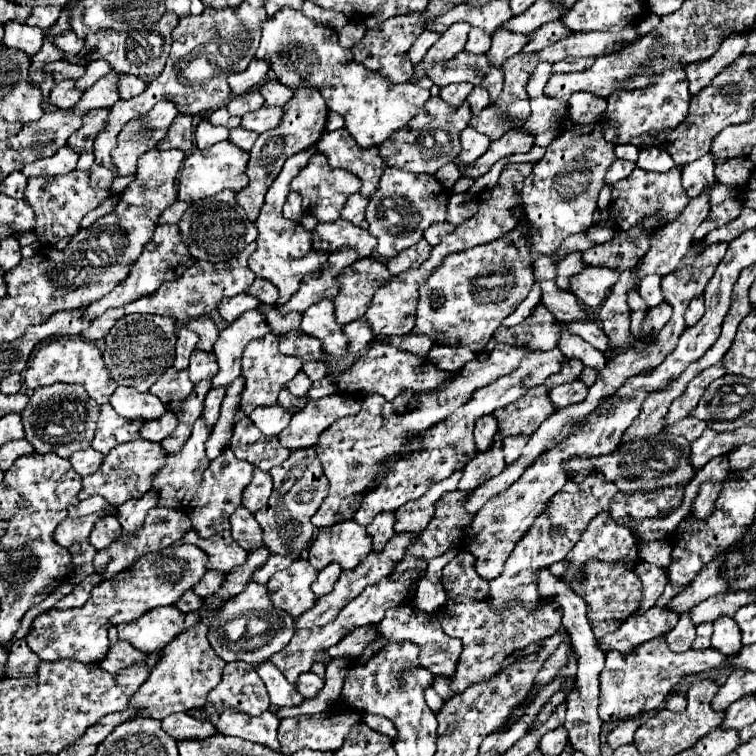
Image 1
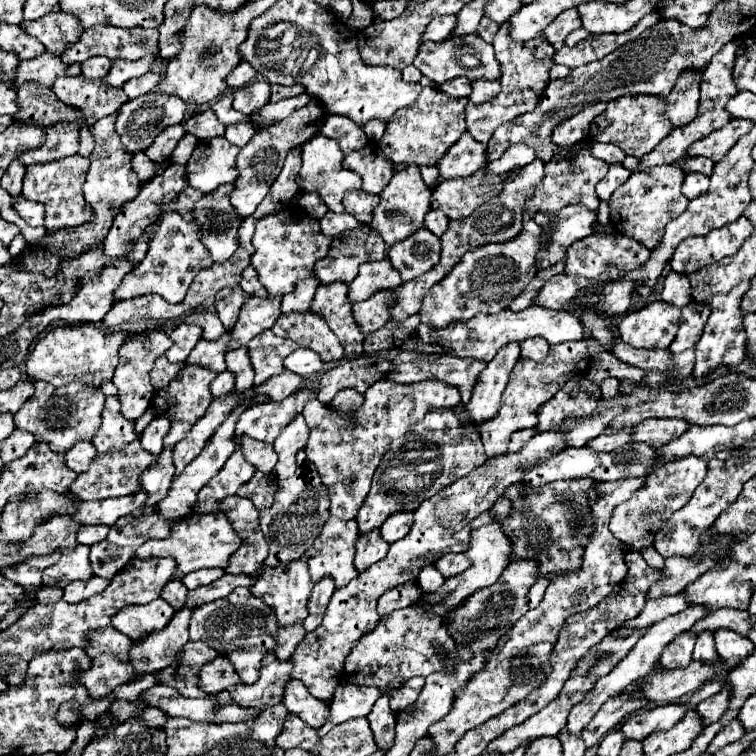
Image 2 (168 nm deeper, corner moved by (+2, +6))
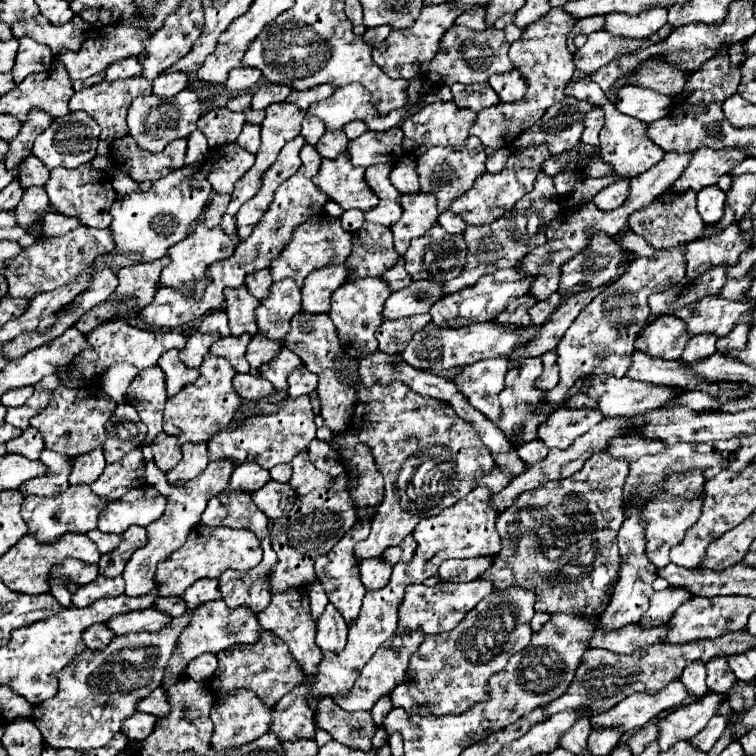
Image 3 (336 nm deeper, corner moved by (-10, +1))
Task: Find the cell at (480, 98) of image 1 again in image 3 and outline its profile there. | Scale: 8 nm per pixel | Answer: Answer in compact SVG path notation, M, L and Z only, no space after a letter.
M510 71L504 75L492 75L490 87L498 93L500 101L518 101L526 93L524 79L516 71Z

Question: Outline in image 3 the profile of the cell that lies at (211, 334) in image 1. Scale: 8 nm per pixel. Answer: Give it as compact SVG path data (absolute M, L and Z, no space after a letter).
M212 311L212 313L208 313L202 319L198 331L200 333L218 333L220 337L228 337L230 335L230 327L228 327L226 313L224 311Z

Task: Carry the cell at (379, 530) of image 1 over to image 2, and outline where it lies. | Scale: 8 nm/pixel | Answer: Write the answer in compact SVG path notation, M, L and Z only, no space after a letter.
M372 530L366 536L360 536L356 542L356 558L354 566L358 572L364 572L368 566L382 560L388 552L388 544L382 540L378 530Z

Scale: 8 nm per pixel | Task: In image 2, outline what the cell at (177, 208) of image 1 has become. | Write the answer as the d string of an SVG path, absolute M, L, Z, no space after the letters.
M186 186L184 192L180 192L180 196L174 200L176 212L178 212L182 218L186 218L188 222L194 220L194 218L192 218L192 206L196 204L196 200L200 200L200 196L202 196L202 192L196 192L192 186Z

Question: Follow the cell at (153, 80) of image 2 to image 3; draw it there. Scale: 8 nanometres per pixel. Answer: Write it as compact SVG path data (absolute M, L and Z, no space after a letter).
M176 71L176 73L164 73L160 79L156 79L154 83L152 83L152 95L156 95L156 97L172 97L172 95L176 95L176 93L180 93L182 89L186 89L188 87L188 75L186 73L180 73L180 71Z

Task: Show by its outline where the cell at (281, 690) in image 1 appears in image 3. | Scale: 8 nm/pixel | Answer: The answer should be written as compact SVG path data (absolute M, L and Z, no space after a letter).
M322 697L318 701L314 723L318 729L328 731L336 741L356 749L368 749L372 729L376 729L368 711L348 713L332 697Z

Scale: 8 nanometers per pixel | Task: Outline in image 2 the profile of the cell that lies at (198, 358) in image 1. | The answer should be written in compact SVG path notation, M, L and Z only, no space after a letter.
M228 332L224 336L220 336L218 340L210 342L210 340L200 340L192 354L188 356L186 362L190 364L200 364L204 368L212 368L216 372L224 372L226 370L226 362L224 362L224 354L226 354L226 346L228 346Z

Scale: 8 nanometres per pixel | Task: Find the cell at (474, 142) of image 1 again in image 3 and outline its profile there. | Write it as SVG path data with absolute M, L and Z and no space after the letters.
M468 137L468 141L464 143L464 149L452 153L452 149L430 149L424 157L416 159L418 163L418 175L420 175L420 189L422 191L432 191L438 197L438 211L446 211L450 207L450 203L460 197L460 193L466 193L472 183L476 181L476 177L480 177L486 167L486 151L480 145L480 141L476 141L476 137Z

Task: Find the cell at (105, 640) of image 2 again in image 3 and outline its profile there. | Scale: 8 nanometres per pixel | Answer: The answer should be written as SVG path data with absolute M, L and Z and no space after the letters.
M92 625L84 631L84 643L90 651L104 649L114 639L114 633L106 625Z

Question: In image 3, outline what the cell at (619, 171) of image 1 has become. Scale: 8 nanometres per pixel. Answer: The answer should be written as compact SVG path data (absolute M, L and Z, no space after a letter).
M622 179L622 181L616 181L616 183L608 185L606 189L602 189L594 197L596 207L598 209L604 209L604 211L610 211L610 209L620 207L626 201L626 197L628 197L628 185L630 185L630 181L628 179Z

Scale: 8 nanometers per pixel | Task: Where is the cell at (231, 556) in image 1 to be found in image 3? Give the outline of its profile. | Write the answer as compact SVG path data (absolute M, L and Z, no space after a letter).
M196 525L188 535L186 543L176 549L168 559L158 563L156 583L160 583L160 595L182 595L194 581L204 577L220 577L228 569L252 569L260 563L262 549L256 537L248 533L248 529L232 529L232 527L210 527Z

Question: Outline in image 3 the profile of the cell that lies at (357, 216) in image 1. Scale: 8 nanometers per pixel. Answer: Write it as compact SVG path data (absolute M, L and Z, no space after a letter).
M396 199L396 201L380 201L374 209L366 211L364 217L370 223L380 223L390 227L400 219L400 213L402 213L402 207L400 207L400 201Z

